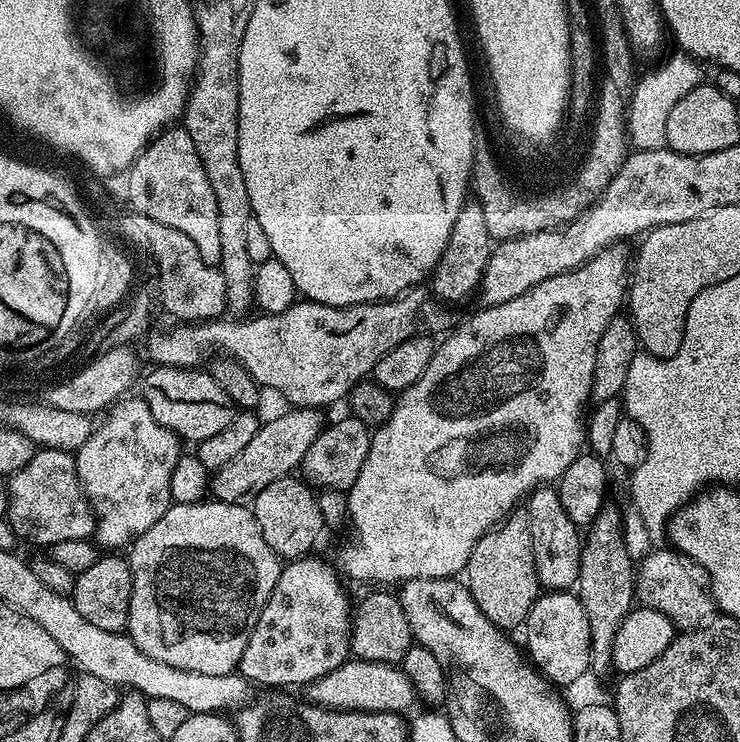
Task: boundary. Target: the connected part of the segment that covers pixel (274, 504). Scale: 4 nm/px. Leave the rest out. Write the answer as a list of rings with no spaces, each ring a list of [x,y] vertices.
[[[289,474],[271,482],[250,504],[258,530],[262,530],[262,538],[266,538],[266,546],[270,546],[270,550],[274,550],[284,562],[307,557],[320,531],[326,528],[322,510],[318,510],[316,492],[303,479],[295,478],[295,475]]]

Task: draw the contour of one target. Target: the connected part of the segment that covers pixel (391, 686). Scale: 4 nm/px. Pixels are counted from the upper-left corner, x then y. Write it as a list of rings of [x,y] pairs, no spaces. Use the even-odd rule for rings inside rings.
[[[348,660],[345,664],[307,685],[307,701],[322,708],[352,712],[407,713],[418,695],[401,667],[391,664]]]

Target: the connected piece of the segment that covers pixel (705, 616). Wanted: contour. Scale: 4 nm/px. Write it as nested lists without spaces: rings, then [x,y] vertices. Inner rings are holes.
[[[672,546],[667,547],[658,549],[643,562],[642,566],[639,565],[638,575],[635,577],[635,595],[643,607],[653,608],[662,614],[666,614],[677,629],[705,628],[718,616],[716,599],[712,596],[712,579],[706,574],[706,570],[701,564],[691,560],[685,552],[678,552]]]

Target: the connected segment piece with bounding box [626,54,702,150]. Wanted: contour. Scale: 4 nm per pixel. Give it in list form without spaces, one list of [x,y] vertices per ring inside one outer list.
[[[687,54],[675,55],[662,61],[657,68],[650,69],[644,77],[641,75],[631,89],[630,99],[626,104],[626,125],[627,135],[633,145],[636,143],[637,149],[665,147],[666,118],[670,118],[670,110],[674,110],[681,98],[686,98],[690,90],[702,83],[701,65]]]

